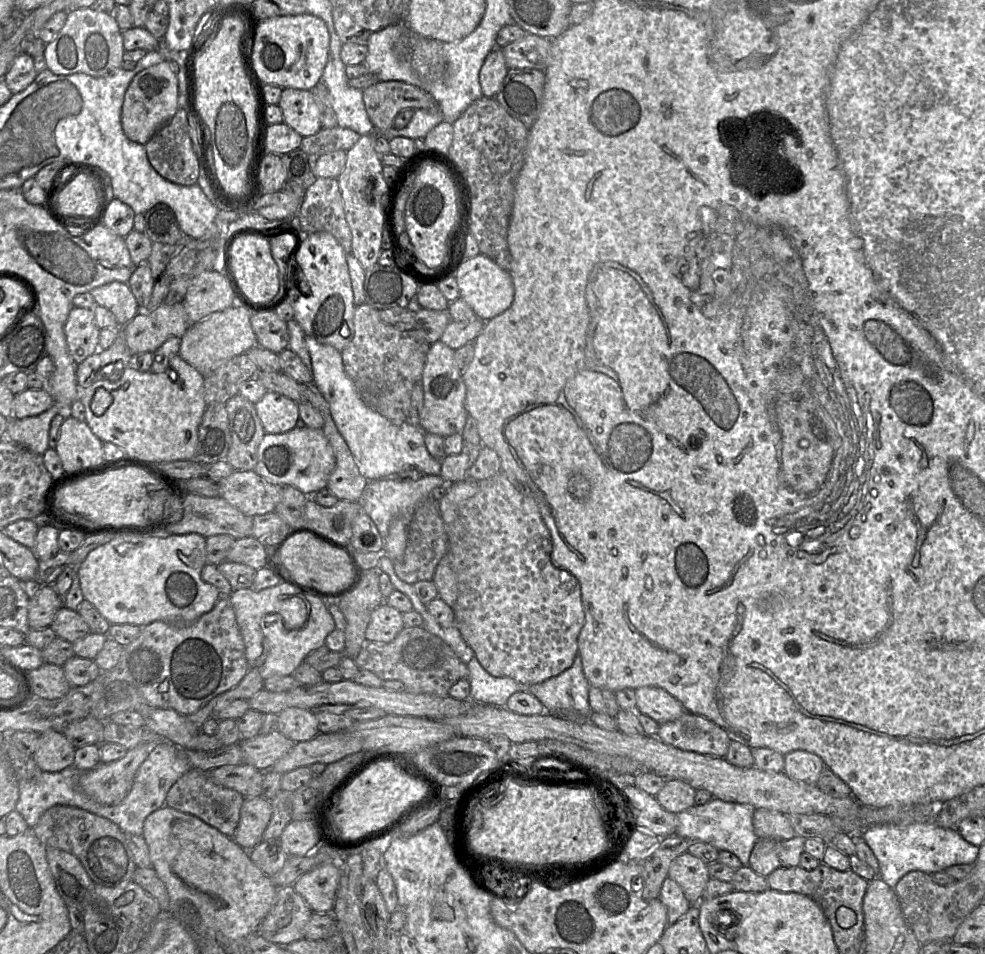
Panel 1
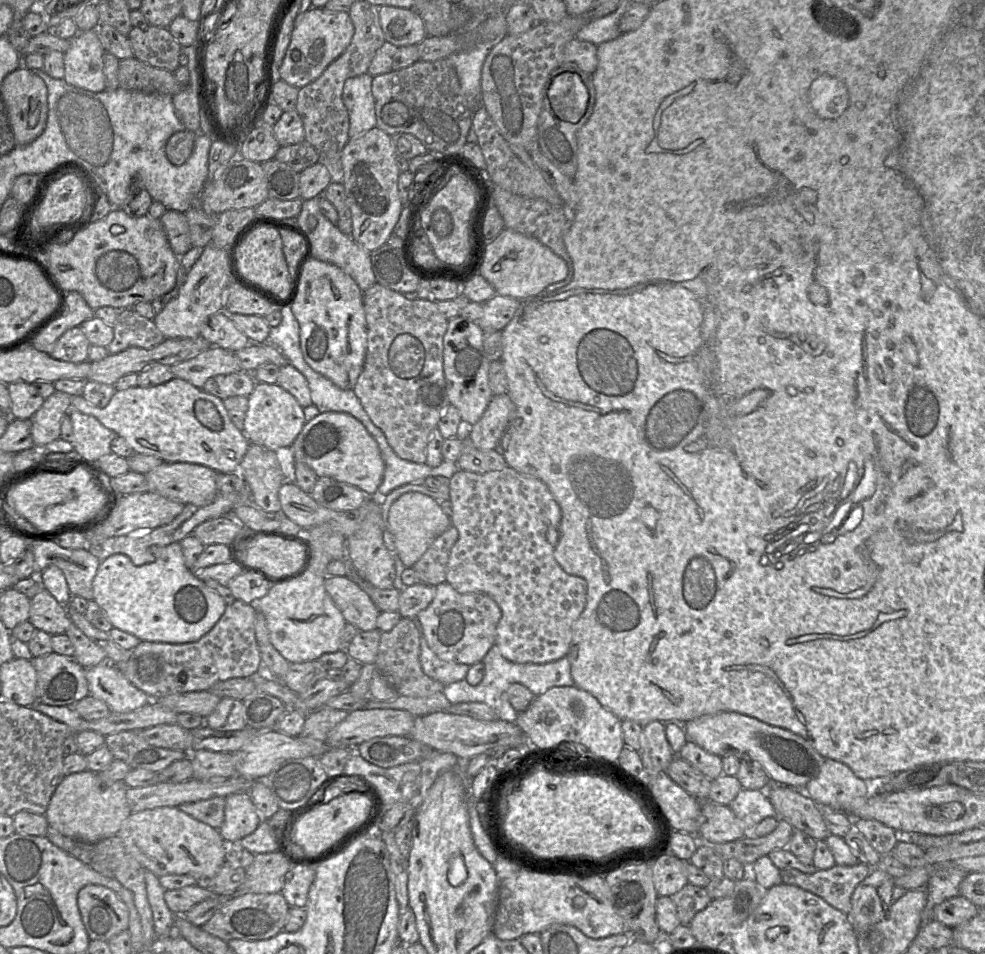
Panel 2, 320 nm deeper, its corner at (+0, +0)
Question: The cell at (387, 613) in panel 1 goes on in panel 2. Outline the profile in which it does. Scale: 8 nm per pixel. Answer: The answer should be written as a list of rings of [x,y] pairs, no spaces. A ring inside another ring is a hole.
[[[329,576],[324,587],[345,621],[360,631],[376,630],[380,611],[370,597],[347,576]]]

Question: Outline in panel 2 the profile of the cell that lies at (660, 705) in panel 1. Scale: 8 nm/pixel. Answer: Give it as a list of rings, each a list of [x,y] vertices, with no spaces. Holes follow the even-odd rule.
[[[737,712],[704,715],[682,725],[688,741],[705,751],[720,757],[735,756],[740,760],[751,760],[760,765],[768,774],[770,784],[804,791],[805,786],[817,776],[825,760],[801,736]]]

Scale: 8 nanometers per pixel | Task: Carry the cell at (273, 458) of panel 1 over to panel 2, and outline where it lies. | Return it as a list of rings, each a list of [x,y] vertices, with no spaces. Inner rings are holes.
[[[323,412],[305,422],[291,445],[294,460],[308,465],[318,477],[330,477],[362,490],[367,497],[378,497],[385,465],[376,440],[355,417],[344,412]]]

